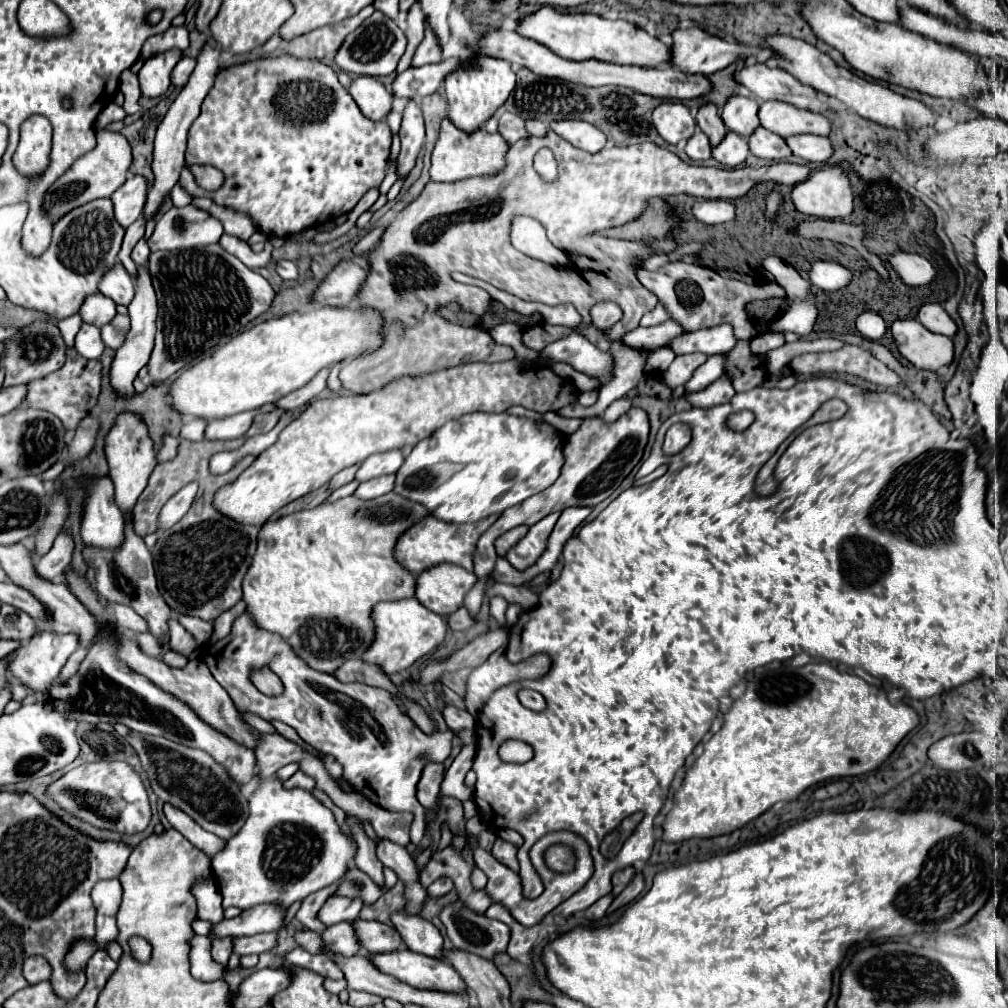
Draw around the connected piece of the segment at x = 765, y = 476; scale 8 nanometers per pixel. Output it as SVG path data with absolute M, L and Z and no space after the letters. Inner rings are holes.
M783 442L783 444L777 448L777 452L771 456L771 460L761 468L761 478L755 480L755 490L757 490L759 496L769 496L769 494L777 488L777 482L775 482L775 478L773 478L773 468L775 468L775 464L777 464L777 460L781 458L781 454L783 454L785 448L787 448L787 442Z

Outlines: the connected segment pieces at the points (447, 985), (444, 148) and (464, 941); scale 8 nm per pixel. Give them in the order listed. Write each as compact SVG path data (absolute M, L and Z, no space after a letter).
M393 950L385 954L369 954L373 966L397 980L425 990L443 990L443 992L463 992L465 984L455 972L455 968L437 958L429 958L411 950Z
M445 116L441 122L441 129L437 144L433 148L431 154L431 168L429 168L429 176L431 180L461 180L461 178L469 178L469 176L495 176L499 172L503 172L505 168L505 154L509 150L509 144L505 142L505 138L495 132L489 134L483 128L467 134L459 128L455 128L453 122L449 122L449 118Z
M459 900L453 906L443 908L441 922L457 950L465 950L487 960L493 960L495 954L507 950L509 928L503 922L471 912Z

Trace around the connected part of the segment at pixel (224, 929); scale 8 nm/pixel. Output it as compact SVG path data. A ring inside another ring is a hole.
M255 906L251 910L241 912L237 918L231 920L223 920L211 926L211 934L209 938L227 938L227 936L253 936L259 932L275 932L277 928L281 928L283 924L283 916L285 916L285 908L277 908L277 906Z

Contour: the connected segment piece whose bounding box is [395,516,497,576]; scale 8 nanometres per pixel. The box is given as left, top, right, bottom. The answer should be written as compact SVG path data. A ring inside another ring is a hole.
M497 516L483 518L473 523L447 524L437 518L423 518L419 526L411 526L411 530L405 530L399 536L399 542L395 544L395 560L405 568L411 570L411 574L421 574L423 570L441 564L441 562L451 562L457 566L463 566L465 570L473 572L473 552L479 536L497 520Z

